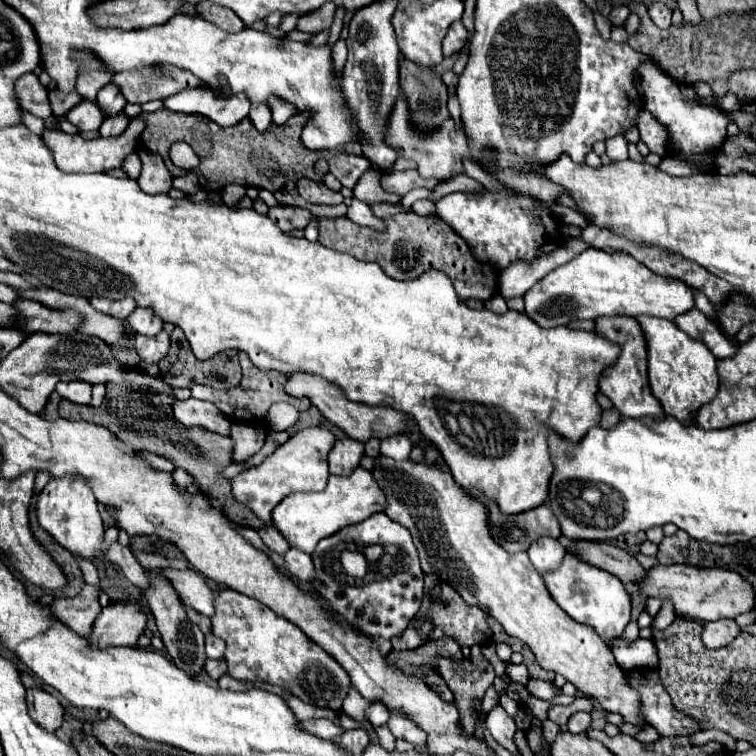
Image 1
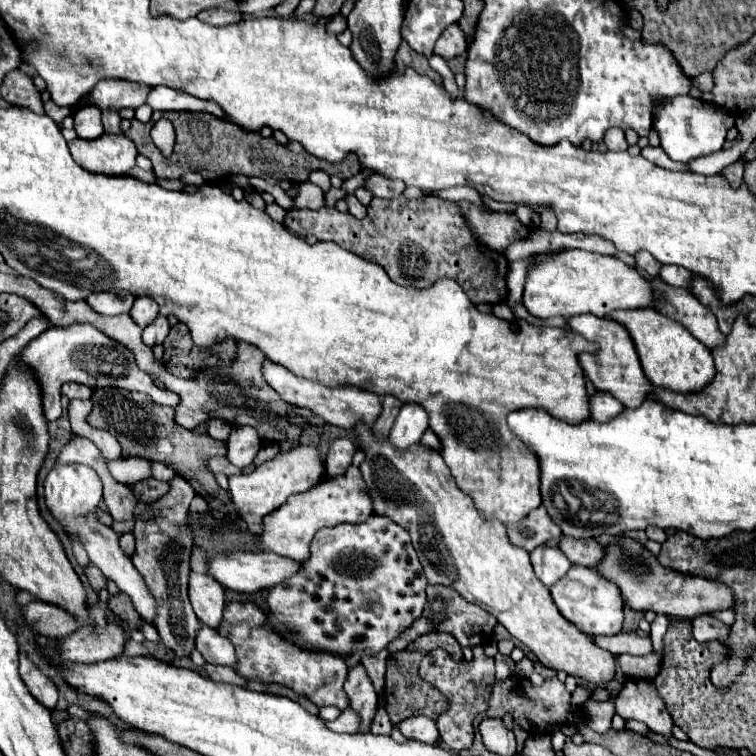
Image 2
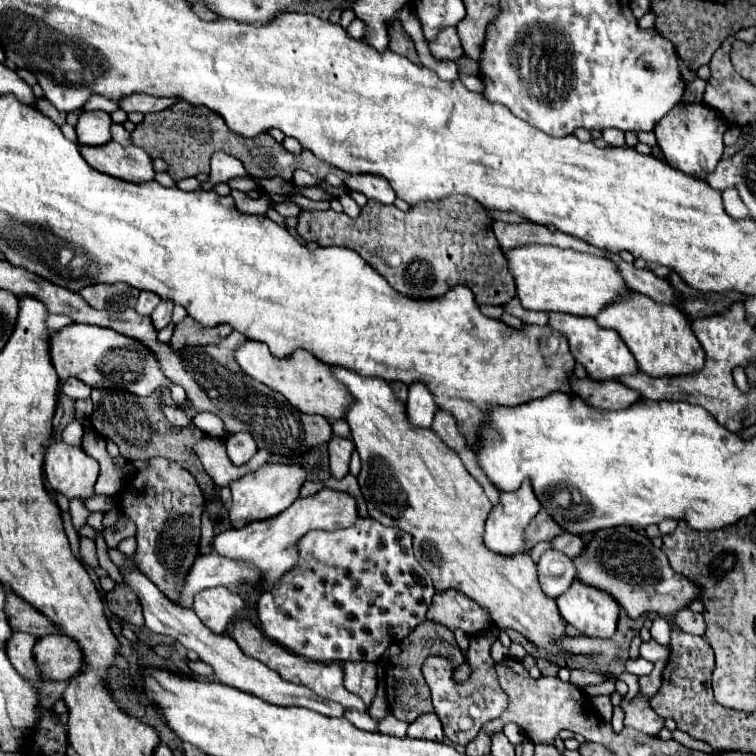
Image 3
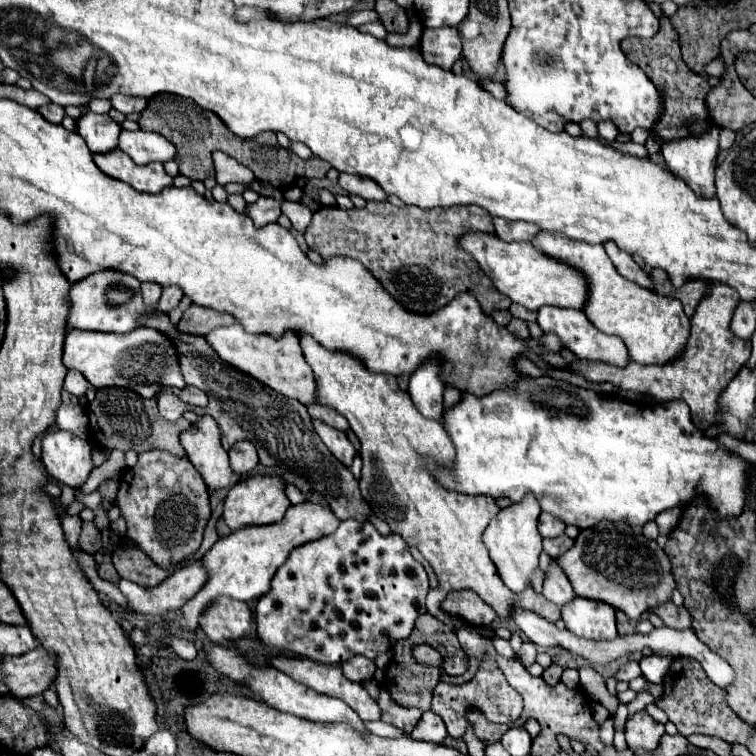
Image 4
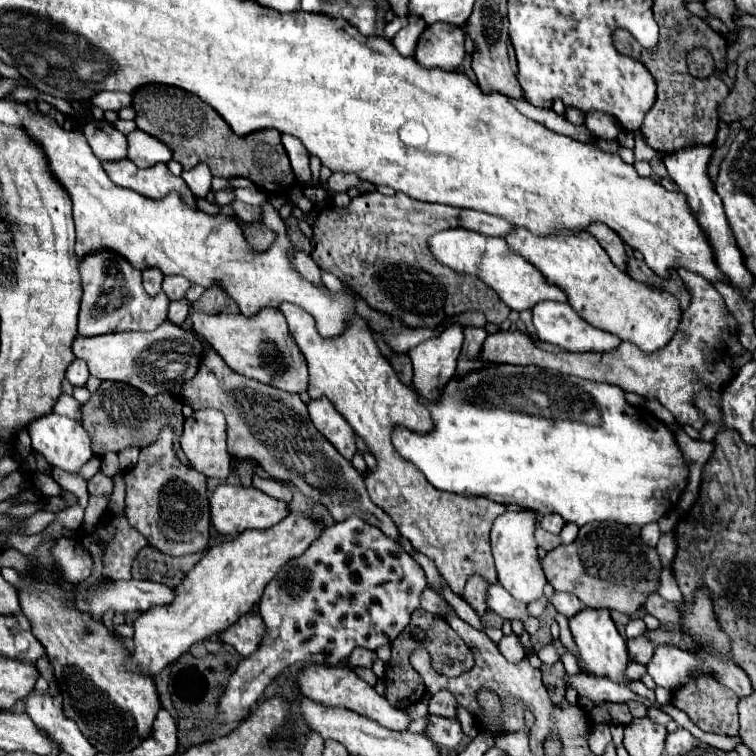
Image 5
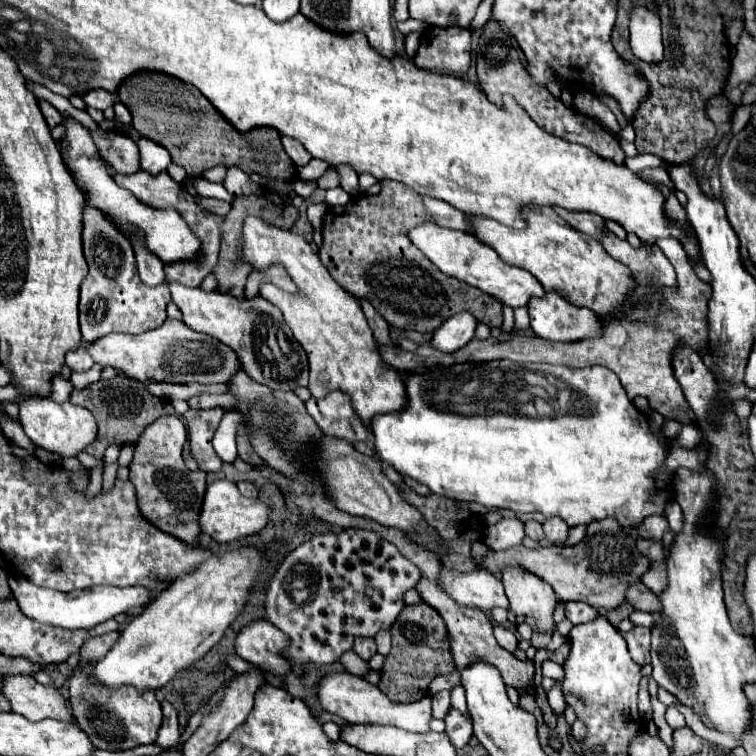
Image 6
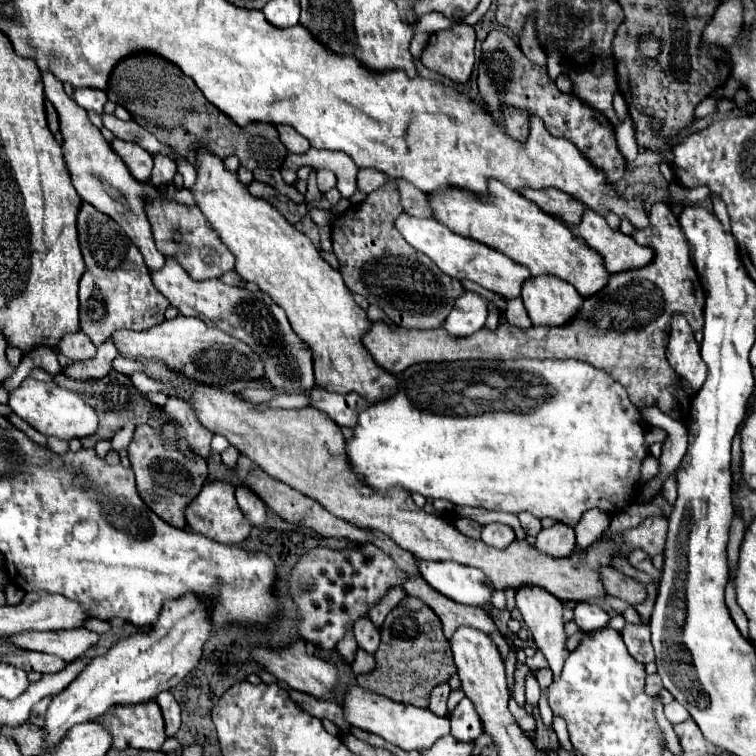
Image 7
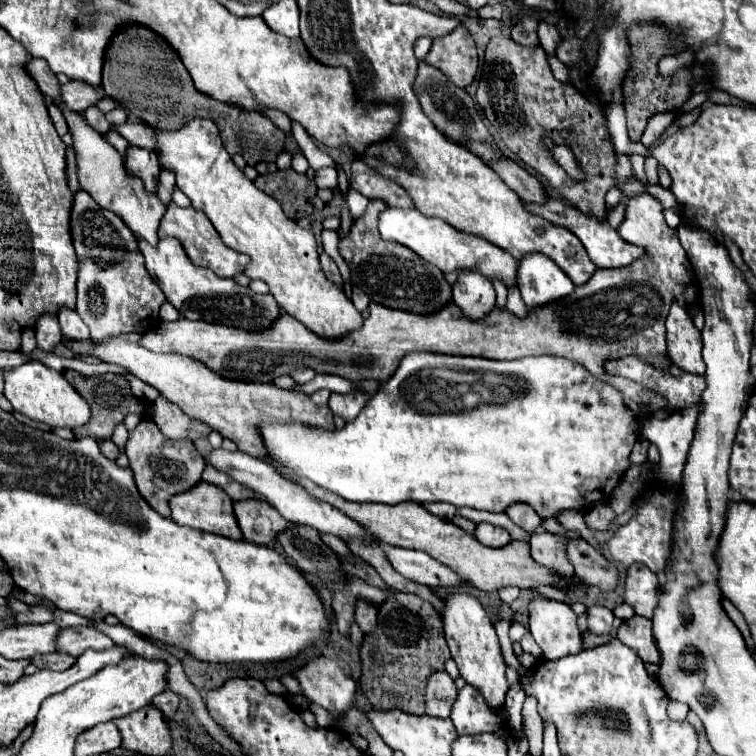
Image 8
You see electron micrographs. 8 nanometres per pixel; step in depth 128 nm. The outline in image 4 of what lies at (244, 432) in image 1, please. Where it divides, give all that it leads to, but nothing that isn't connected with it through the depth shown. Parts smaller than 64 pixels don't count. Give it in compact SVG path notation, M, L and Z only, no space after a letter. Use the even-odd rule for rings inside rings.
M238 442L236 446L232 446L230 450L230 466L236 474L240 474L242 478L248 478L250 472L256 468L258 464L258 454L256 448L250 442Z

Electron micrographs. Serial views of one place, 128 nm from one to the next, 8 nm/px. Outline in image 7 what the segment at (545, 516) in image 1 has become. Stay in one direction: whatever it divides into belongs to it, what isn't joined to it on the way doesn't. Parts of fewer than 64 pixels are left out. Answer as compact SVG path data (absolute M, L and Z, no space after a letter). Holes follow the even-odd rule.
M554 524L552 528L544 528L536 536L536 550L554 558L564 558L570 556L574 546L576 546L576 536L570 526L564 524Z

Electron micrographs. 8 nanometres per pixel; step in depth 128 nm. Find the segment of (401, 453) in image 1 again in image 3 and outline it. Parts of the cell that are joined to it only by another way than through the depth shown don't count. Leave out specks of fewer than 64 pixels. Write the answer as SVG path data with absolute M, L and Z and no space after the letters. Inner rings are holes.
M424 382L410 384L406 408L408 408L410 422L414 426L420 426L420 428L428 428L434 420L436 410L438 410L438 406L434 402L434 396L432 396L432 392L428 390L428 386Z

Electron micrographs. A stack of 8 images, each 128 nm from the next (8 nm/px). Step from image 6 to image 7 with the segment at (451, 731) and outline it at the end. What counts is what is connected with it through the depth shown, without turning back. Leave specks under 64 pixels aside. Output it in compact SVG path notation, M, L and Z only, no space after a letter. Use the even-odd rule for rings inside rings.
M462 698L462 702L452 710L450 724L452 724L452 736L460 742L476 740L484 732L480 716L476 714L476 708L472 706L470 698Z

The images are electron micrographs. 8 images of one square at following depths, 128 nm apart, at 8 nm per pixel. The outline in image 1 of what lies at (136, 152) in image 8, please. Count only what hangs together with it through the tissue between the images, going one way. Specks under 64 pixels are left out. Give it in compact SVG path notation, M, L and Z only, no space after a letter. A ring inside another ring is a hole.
M82 100L78 106L74 106L66 118L80 130L80 132L92 132L98 130L100 124L104 122L104 116L100 112L100 108L90 102L90 100Z

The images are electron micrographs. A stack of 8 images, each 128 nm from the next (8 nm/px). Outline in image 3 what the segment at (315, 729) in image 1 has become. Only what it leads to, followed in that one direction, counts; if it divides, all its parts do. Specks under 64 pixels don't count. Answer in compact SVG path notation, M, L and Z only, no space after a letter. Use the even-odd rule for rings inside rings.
M346 710L346 718L360 730L366 730L366 732L378 732L378 722L372 720L368 714L360 714L356 710Z

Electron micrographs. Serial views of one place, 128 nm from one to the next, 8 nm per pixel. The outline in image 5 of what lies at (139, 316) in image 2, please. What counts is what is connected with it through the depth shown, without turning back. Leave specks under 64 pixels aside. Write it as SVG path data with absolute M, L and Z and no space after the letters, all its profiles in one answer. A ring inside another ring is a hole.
M148 268L142 272L142 278L144 278L144 290L150 294L150 296L156 296L162 288L162 278L164 274L156 268Z

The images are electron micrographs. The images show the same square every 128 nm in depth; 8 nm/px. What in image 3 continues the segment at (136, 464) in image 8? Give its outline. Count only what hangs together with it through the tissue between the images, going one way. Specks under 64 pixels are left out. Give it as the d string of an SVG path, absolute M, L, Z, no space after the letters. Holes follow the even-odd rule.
M152 458L146 468L136 470L134 478L124 486L120 510L136 524L138 548L134 554L136 566L146 574L172 602L178 600L184 576L198 556L200 518L204 512L204 494L196 478L180 464L168 458Z

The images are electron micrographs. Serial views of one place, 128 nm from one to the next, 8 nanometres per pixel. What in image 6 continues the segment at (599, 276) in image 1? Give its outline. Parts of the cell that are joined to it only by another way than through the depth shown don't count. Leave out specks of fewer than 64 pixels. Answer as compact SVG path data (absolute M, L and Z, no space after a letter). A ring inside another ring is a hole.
M424 222L420 226L414 226L408 230L408 238L416 248L420 248L432 262L438 266L446 276L458 278L470 286L476 286L484 290L486 294L498 298L500 302L516 308L516 306L526 306L532 296L542 296L544 288L540 282L528 274L522 268L506 264L490 246L482 244L474 234L460 232L460 230L448 230L442 228L434 222Z

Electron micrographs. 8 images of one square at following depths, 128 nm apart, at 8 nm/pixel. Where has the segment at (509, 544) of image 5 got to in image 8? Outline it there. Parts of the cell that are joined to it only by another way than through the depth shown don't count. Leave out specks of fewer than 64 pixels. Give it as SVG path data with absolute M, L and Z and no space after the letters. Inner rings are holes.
M478 524L474 536L478 538L480 544L492 546L492 548L502 548L502 546L506 546L506 544L512 540L506 530L496 528L496 526L492 526L492 524ZM536 598L530 602L530 634L542 648L542 654L546 660L558 660L568 654L578 654L582 652L582 630L578 628L576 614L572 608L564 602L548 600L548 598Z

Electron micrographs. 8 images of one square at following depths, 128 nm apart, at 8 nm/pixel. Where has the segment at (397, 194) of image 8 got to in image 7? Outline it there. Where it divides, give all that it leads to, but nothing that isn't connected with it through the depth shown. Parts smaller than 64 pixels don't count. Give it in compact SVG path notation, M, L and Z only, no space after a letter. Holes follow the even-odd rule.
M360 168L358 170L358 190L364 194L370 194L372 190L378 190L384 186L384 182L392 180L388 174L374 170L374 168ZM396 178L396 190L400 190L400 202L404 212L418 216L418 218L432 218L432 210L426 202L426 194L412 186L410 182L402 182L402 178Z

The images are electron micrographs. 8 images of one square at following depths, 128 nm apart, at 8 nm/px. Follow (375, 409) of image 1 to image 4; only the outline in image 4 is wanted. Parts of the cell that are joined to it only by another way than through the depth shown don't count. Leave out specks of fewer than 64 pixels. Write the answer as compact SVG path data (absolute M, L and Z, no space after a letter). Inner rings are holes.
M236 324L222 326L218 330L212 330L212 334L206 334L208 344L218 352L218 356L228 362L230 366L238 368L244 374L250 374L258 382L270 386L272 390L296 398L302 404L316 402L316 382L310 366L304 360L304 354L298 346L298 338L294 332L284 332L282 336L270 336L270 334L248 334Z

